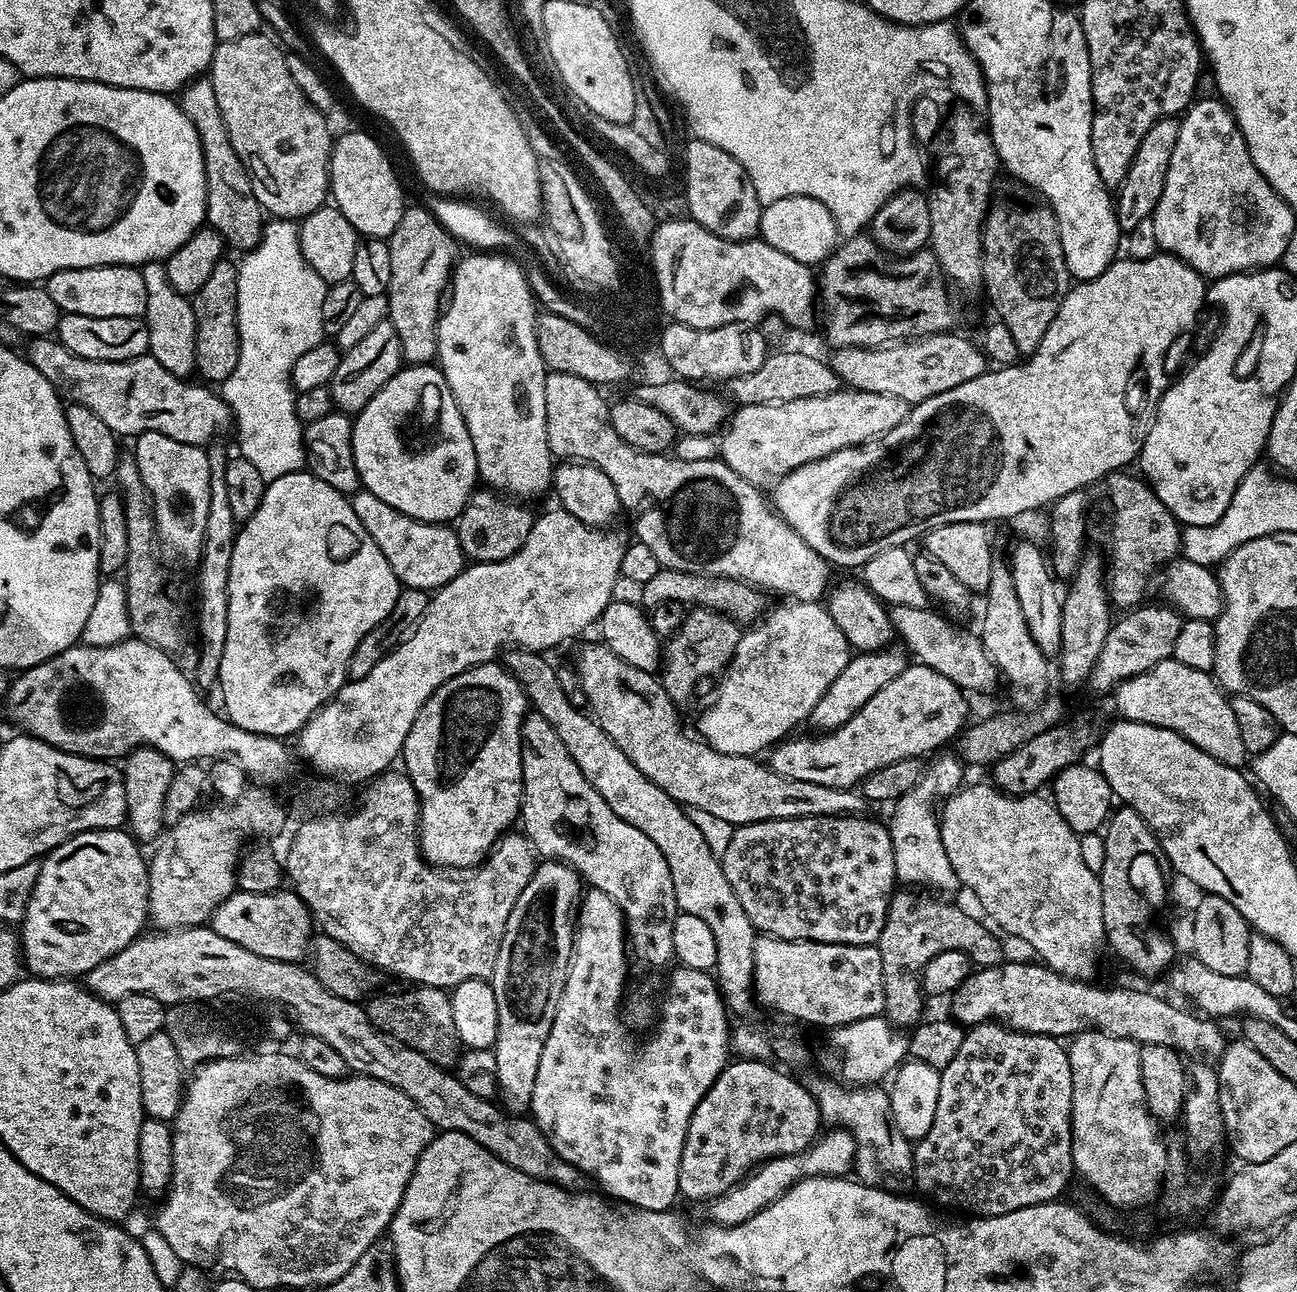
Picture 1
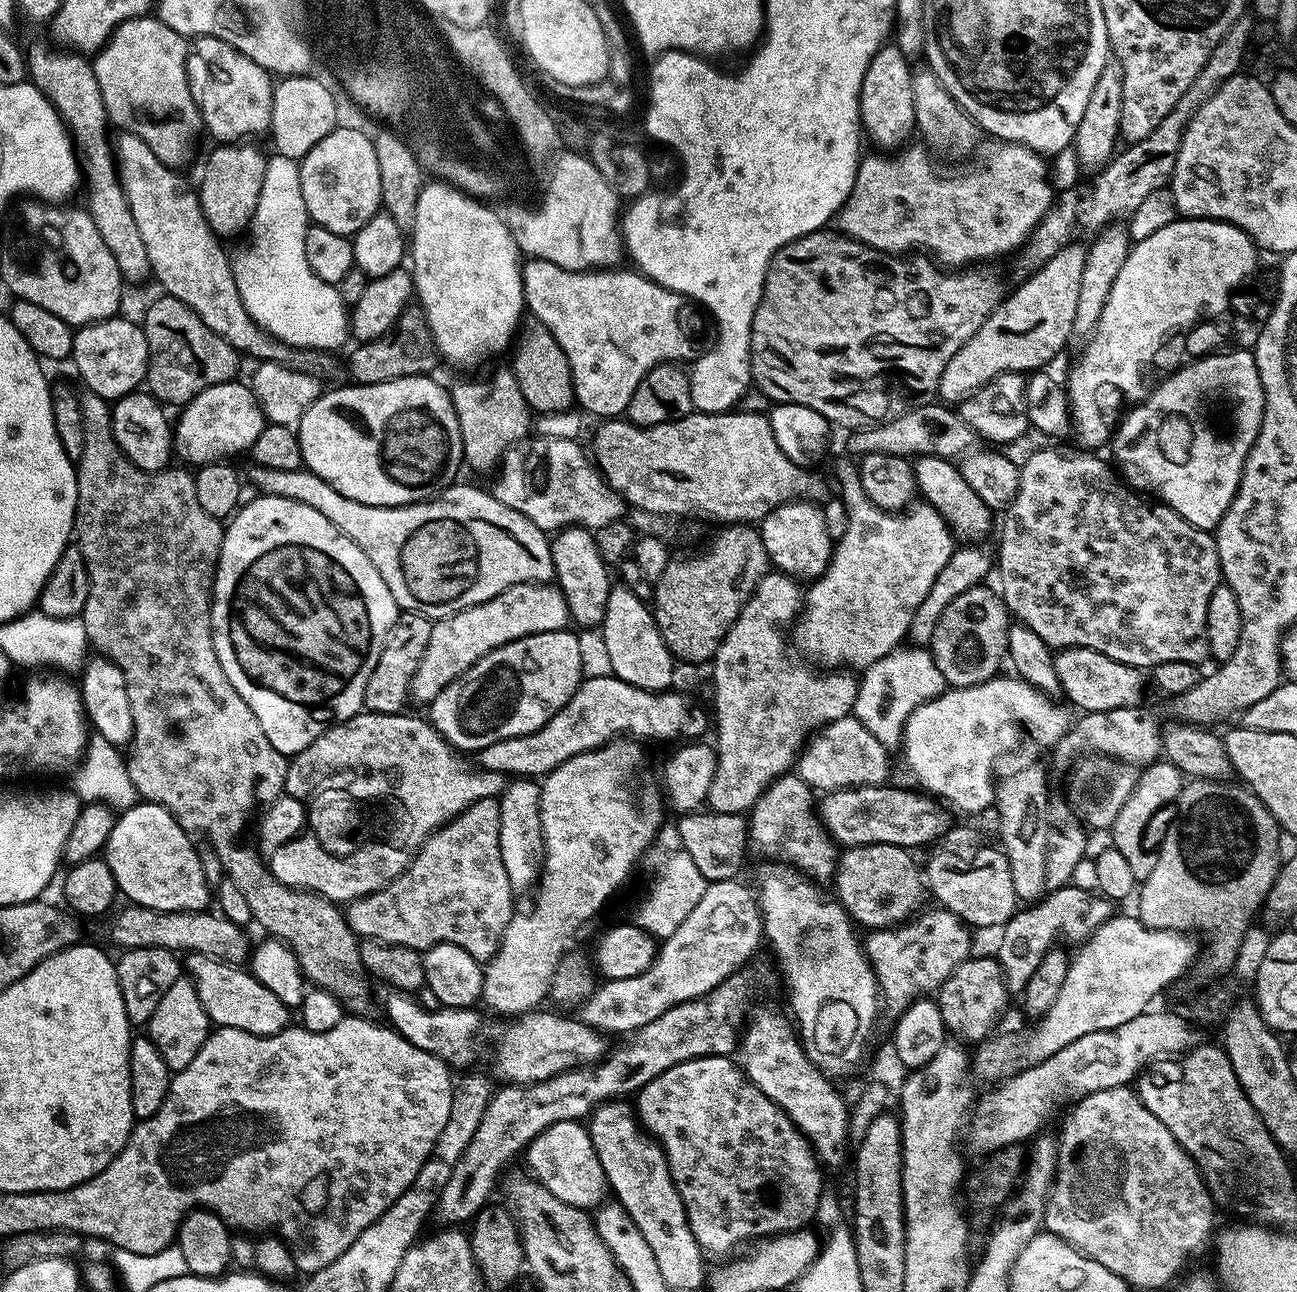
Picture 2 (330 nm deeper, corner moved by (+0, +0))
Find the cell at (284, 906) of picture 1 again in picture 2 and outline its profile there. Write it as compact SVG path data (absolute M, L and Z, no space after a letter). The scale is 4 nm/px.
M137 802L117 815L102 858L110 866L123 899L128 899L125 901L159 912L202 912L209 907L210 889L192 840L165 808Z

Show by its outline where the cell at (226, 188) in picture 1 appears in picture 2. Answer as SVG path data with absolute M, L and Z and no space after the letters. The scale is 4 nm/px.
M145 14L121 22L108 37L107 44L95 53L91 61L109 121L115 127L117 124L121 133L129 132L140 136L150 146L159 162L175 170L180 170L183 164L191 162L192 147L195 146L200 132L202 136L200 111L188 85L189 51L190 44L185 36L170 30L170 26L163 24L155 15Z

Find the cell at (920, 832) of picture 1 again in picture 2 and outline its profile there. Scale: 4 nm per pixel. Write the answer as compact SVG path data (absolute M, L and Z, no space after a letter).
M906 644L893 649L863 671L852 714L885 747L890 748L899 743L904 724L918 705L939 696L945 688L942 672L938 670L931 651Z

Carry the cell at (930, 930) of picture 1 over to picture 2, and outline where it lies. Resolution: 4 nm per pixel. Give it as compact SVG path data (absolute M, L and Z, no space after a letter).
M867 844L857 848L845 847L836 861L834 881L835 899L849 913L853 921L859 922L871 914L872 908L916 908L921 907L920 895L925 895L926 884L921 869L912 861L913 853L907 848L889 844Z

